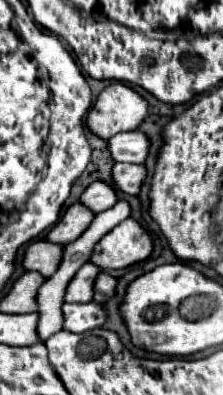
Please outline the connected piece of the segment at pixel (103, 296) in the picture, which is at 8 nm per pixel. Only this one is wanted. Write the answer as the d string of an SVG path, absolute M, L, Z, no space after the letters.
M102 272L96 278L96 294L94 294L94 300L96 302L106 302L106 300L114 298L116 286L118 286L118 280L114 276L110 276L108 272Z

